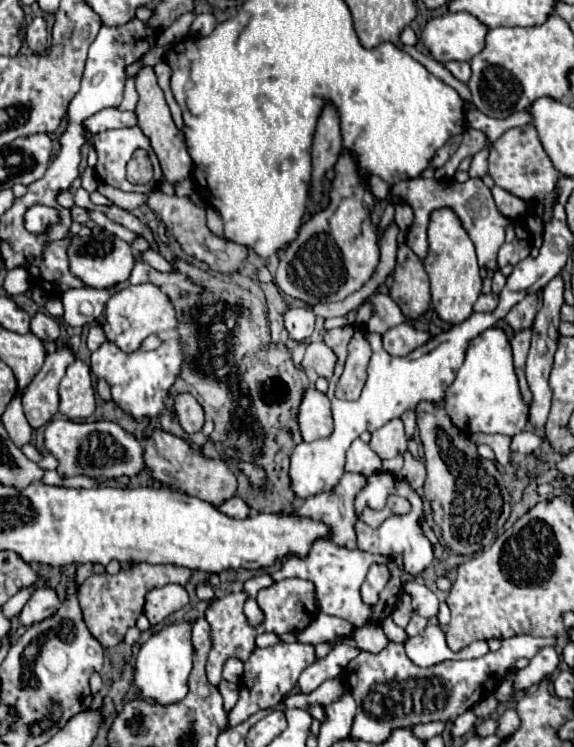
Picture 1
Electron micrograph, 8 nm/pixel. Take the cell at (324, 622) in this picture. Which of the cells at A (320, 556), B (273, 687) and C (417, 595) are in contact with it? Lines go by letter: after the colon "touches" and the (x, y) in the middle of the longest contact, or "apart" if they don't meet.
A: touches (337, 616)
B: touches (305, 643)
C: apart

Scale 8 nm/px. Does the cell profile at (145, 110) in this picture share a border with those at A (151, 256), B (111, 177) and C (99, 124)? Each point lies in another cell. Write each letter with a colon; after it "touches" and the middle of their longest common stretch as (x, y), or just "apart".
A: apart
B: touches (152, 150)
C: touches (136, 118)

